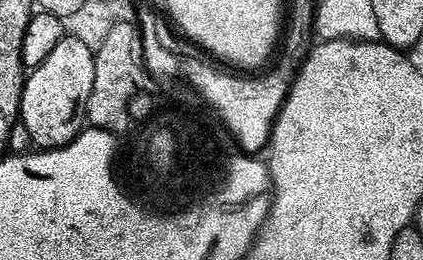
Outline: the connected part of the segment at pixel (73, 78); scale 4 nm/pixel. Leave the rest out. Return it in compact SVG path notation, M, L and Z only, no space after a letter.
M65 35L43 63L28 70L21 87L19 120L31 131L33 145L38 150L58 149L80 135L87 118L85 108L95 83L94 46L83 43L76 35Z

